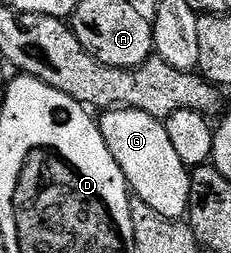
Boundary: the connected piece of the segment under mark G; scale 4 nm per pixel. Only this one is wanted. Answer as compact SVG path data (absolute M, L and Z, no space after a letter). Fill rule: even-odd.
M125 108L103 110L97 125L131 192L144 205L152 205L160 217L181 220L190 210L190 171L168 141L165 122L136 108Z

